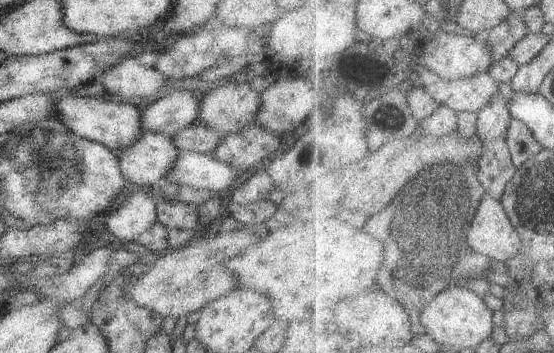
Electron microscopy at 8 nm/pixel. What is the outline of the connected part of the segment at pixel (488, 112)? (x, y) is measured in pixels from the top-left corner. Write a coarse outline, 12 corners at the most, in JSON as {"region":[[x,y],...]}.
{"region":[[501,91],[478,113],[479,177],[502,201],[519,168],[508,144],[515,116]]}

